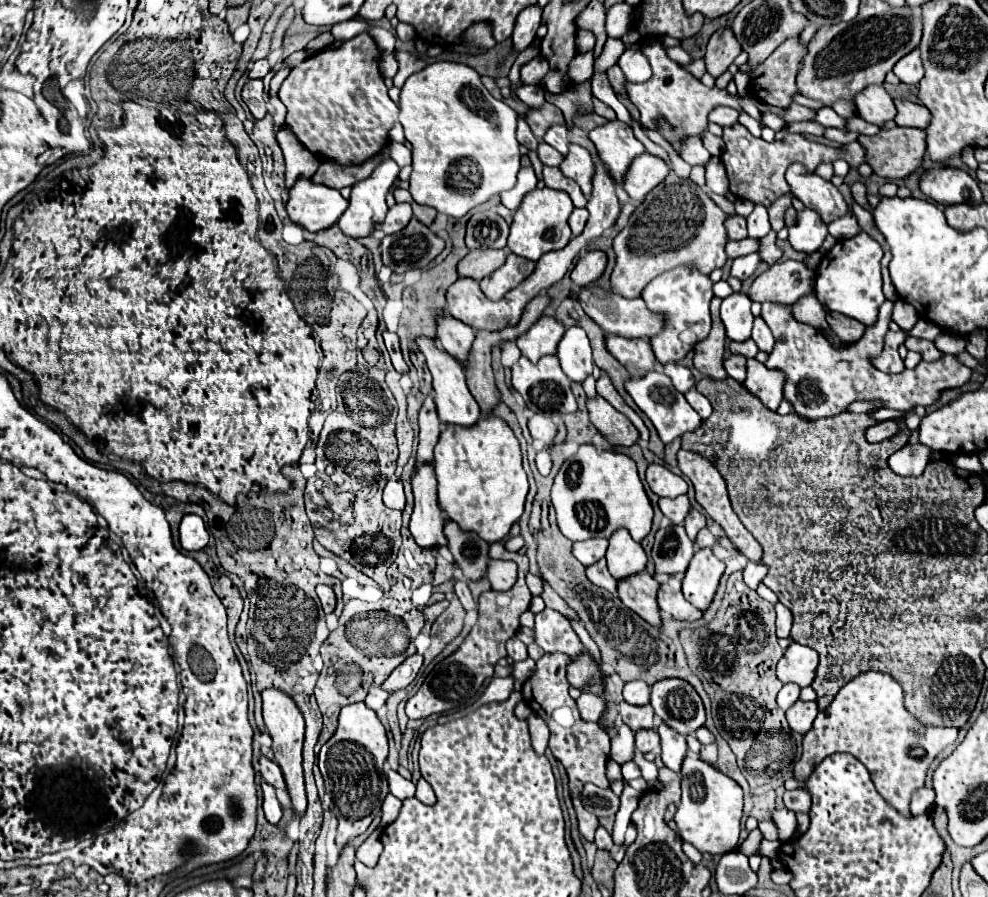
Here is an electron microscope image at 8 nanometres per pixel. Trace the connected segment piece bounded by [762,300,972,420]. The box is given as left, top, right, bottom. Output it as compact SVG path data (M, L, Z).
M886 300L880 308L876 324L868 326L864 335L852 346L834 348L820 330L796 322L790 314L790 306L768 302L762 304L762 318L776 340L772 354L764 364L766 368L780 370L784 374L784 400L792 404L792 410L798 416L804 416L806 420L820 420L822 416L836 416L846 412L846 406L852 402L875 399L884 400L886 406L906 412L910 406L918 404L932 406L938 396L936 382L950 382L950 388L960 388L970 380L972 370L952 354L942 354L942 358L936 362L922 360L916 370L904 370L902 374L884 374L876 370L870 360L882 352L892 306L894 302Z

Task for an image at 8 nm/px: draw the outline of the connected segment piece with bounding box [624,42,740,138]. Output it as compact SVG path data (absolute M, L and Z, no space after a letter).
M652 42L646 44L646 58L652 66L652 76L648 82L642 84L632 84L632 82L624 82L626 86L626 94L630 98L630 102L638 108L640 112L640 124L648 130L656 130L658 120L668 120L668 124L672 124L672 128L676 128L676 132L680 132L678 138L688 138L688 136L700 136L706 128L708 128L708 114L712 108L716 108L718 104L726 104L732 108L740 110L738 104L738 96L732 96L726 92L726 89L706 88L698 78L694 78L692 74L688 74L684 68L680 68L676 62L672 62L662 44L660 42Z

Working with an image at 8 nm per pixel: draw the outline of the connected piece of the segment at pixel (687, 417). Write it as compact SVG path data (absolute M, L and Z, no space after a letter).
M652 370L652 372L648 372L648 374L640 376L640 378L630 378L630 380L624 382L624 388L632 396L636 406L650 418L650 422L658 430L660 440L664 444L670 444L674 438L678 438L678 436L682 436L686 432L696 430L700 426L700 422L702 422L698 412L692 410L690 404L686 402L684 394L680 394L672 386L672 380L664 372L660 372L660 370Z

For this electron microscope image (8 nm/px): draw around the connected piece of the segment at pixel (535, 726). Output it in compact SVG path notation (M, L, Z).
M530 714L530 716L526 718L526 722L528 722L528 726L530 726L534 750L536 750L538 754L544 754L544 750L548 748L548 734L550 734L546 722L544 722L540 716L536 716L536 714Z

